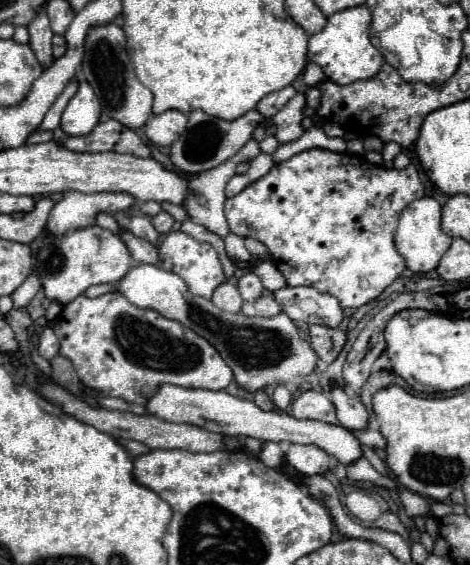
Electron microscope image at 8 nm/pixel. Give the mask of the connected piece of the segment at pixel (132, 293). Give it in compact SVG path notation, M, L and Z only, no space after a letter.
M152 264L134 266L118 282L116 290L120 290L134 306L154 308L162 316L180 322L192 328L198 336L206 338L232 368L236 384L250 394L278 382L294 382L302 376L310 376L316 370L318 354L312 350L310 340L300 336L298 326L286 312L280 312L272 318L244 316L242 312L226 314L224 310L218 310L210 300L190 294L186 282L180 276Z

